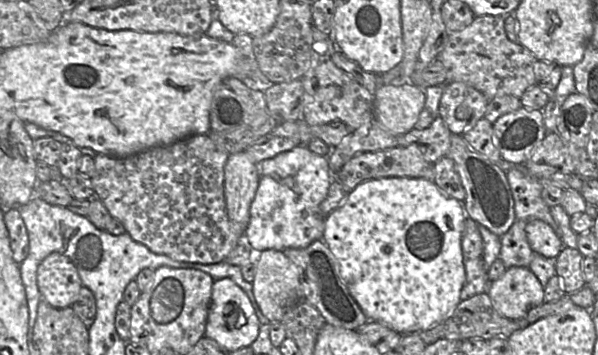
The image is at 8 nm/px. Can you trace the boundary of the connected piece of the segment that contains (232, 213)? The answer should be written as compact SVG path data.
M245 151L228 156L224 167L224 194L227 215L231 221L242 228L242 234L250 220L250 206L258 189L259 180L259 167L249 159Z

